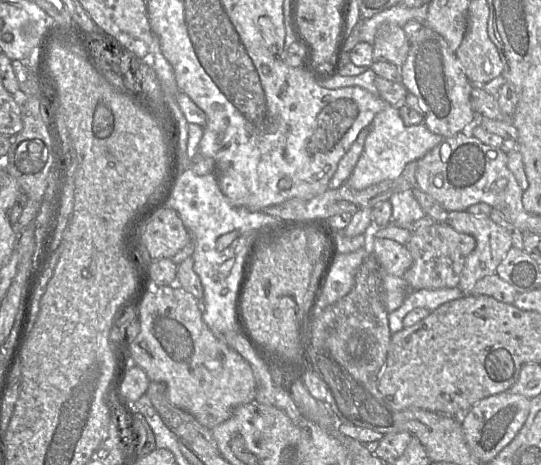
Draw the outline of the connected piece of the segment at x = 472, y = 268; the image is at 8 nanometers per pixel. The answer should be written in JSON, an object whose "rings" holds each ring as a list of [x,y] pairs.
{"rings":[[[451,211],[446,223],[457,232],[472,236],[476,241],[474,250],[466,258],[458,284],[463,294],[469,295],[478,280],[496,273],[496,268],[512,247],[512,238],[508,231],[497,225],[490,216],[476,216],[468,211]]]}

